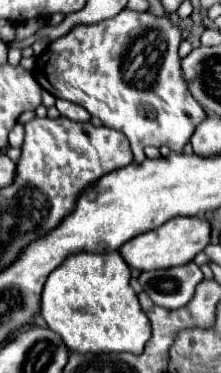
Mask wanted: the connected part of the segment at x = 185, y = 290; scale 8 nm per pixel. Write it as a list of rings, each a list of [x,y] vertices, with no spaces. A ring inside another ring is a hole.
[[[190,261],[180,267],[146,271],[138,281],[156,305],[164,309],[180,309],[192,299],[196,285],[202,281],[202,271],[194,261]]]

